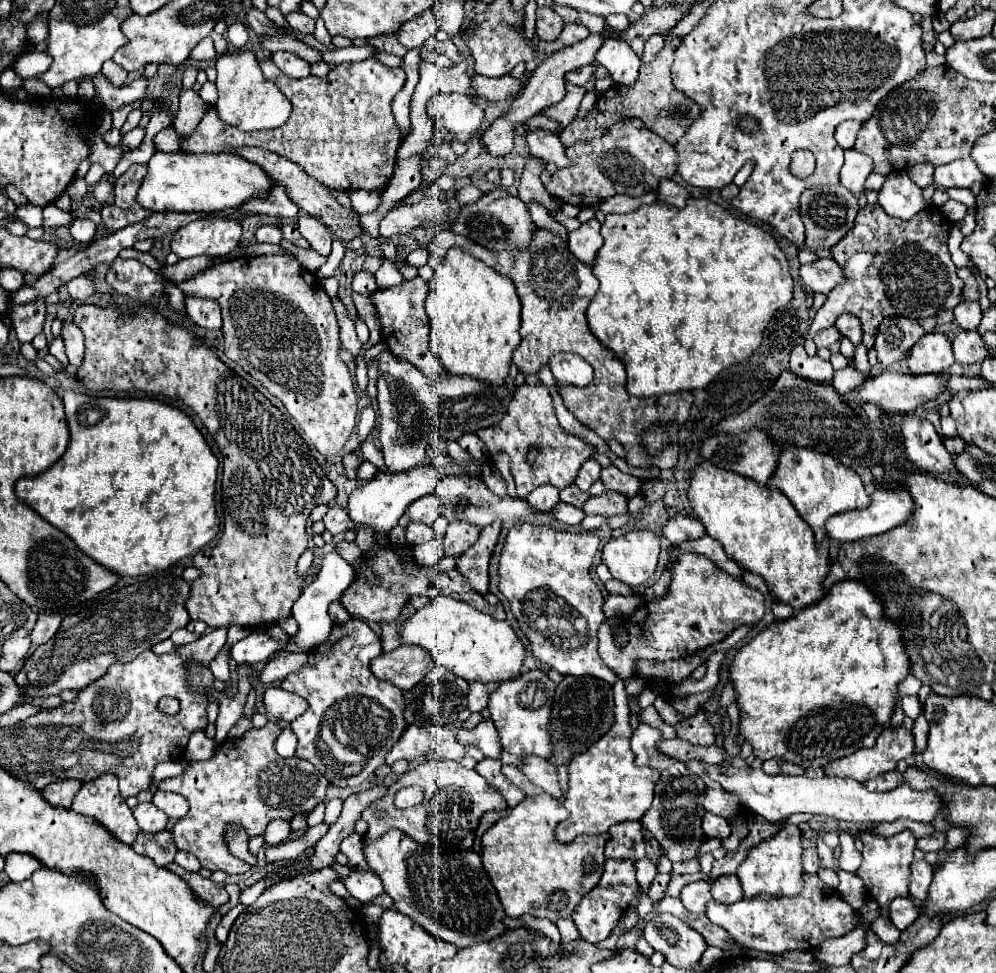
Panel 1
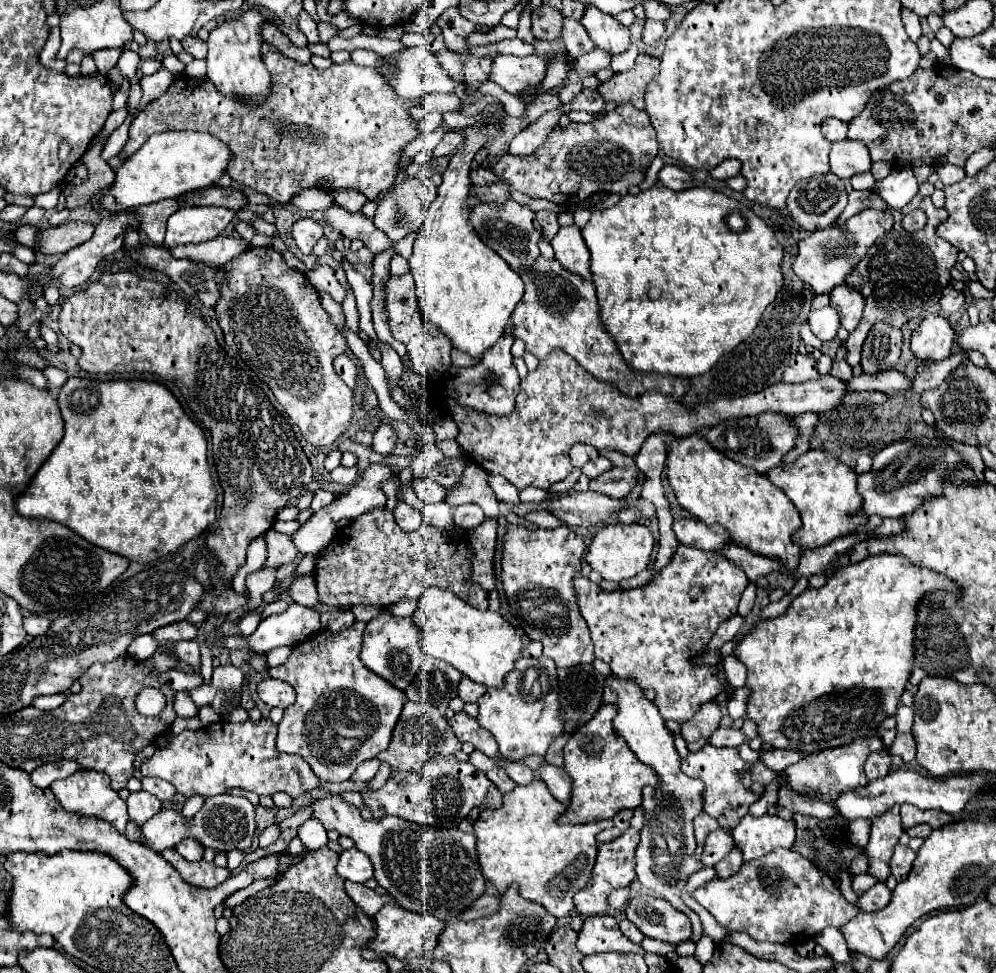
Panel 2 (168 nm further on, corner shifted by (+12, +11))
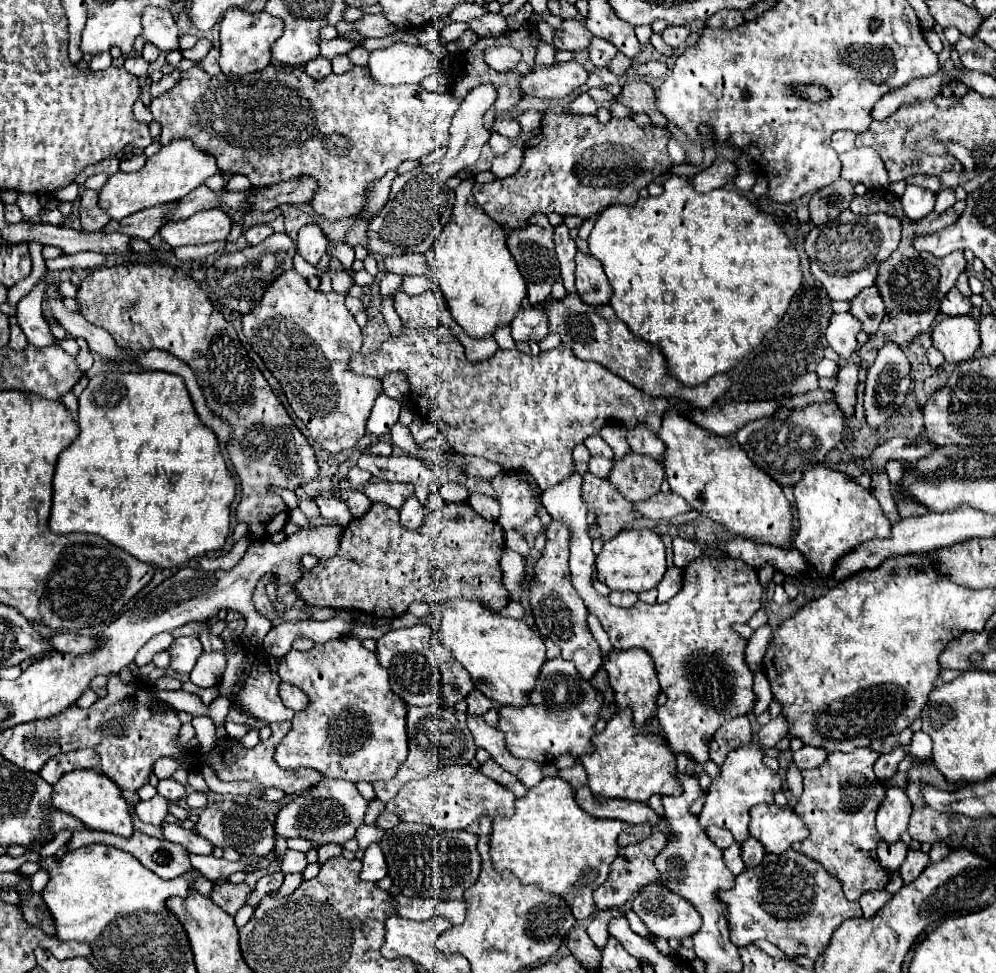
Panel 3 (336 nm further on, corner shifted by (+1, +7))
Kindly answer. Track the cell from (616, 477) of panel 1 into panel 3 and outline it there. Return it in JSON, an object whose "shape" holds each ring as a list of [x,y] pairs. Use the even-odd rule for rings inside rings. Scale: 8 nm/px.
{"shape":[[[593,456],[589,458],[589,468],[595,476],[601,476],[601,478],[607,478],[609,476],[609,470],[613,466],[613,460],[607,460],[607,458],[599,458],[599,456]]]}

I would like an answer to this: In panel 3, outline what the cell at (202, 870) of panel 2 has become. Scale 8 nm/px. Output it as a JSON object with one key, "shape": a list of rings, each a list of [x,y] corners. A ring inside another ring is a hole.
{"shape":[[[225,882],[221,886],[215,886],[213,892],[211,892],[211,900],[221,908],[225,910],[229,916],[235,916],[237,910],[241,906],[247,904],[251,896],[251,886],[249,884],[231,884],[231,882]]]}

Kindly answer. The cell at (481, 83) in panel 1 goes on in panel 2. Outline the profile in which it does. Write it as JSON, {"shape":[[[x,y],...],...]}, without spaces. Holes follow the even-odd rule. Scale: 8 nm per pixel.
{"shape":[[[496,56],[490,80],[510,94],[520,94],[532,84],[540,84],[546,74],[546,60],[540,56]]]}

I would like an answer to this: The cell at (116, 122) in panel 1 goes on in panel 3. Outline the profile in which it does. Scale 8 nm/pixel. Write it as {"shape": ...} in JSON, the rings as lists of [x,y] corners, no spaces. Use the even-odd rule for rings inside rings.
{"shape":[[[174,70],[172,73],[168,75],[164,75],[162,79],[160,79],[156,83],[152,83],[150,86],[150,96],[152,98],[158,97],[164,94],[166,91],[170,90],[175,86],[175,84],[179,81],[180,72]]]}

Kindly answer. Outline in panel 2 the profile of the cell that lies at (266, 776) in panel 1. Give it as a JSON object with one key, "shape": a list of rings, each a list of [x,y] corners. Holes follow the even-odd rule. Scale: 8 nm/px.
{"shape":[[[262,718],[260,722],[246,720],[242,724],[216,722],[200,730],[180,732],[170,746],[156,750],[156,754],[142,762],[140,770],[144,776],[156,776],[168,780],[184,798],[192,796],[216,796],[230,788],[242,788],[256,792],[258,796],[272,796],[284,792],[292,798],[310,792],[320,786],[312,768],[300,756],[282,754],[276,748],[276,726]]]}

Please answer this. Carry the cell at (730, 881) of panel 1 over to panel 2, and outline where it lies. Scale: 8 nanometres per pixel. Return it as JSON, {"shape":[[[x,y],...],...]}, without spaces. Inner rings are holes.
{"shape":[[[732,850],[728,856],[724,856],[716,866],[714,866],[714,870],[716,870],[716,878],[728,878],[728,876],[734,876],[738,870],[740,870],[740,866],[742,866],[742,854],[740,854],[740,850]]]}

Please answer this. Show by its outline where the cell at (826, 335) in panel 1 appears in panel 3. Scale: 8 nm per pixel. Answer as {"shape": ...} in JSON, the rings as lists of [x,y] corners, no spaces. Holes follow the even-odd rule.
{"shape":[[[845,312],[845,314],[833,314],[825,334],[827,334],[829,346],[841,358],[849,358],[853,352],[859,350],[859,344],[857,344],[859,332],[861,332],[859,320],[855,316],[851,316],[851,312]]]}

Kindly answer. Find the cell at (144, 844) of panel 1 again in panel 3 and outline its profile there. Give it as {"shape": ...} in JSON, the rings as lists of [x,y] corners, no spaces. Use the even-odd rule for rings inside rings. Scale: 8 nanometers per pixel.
{"shape":[[[215,802],[205,806],[197,822],[197,834],[207,838],[213,846],[235,848],[239,854],[265,856],[275,848],[275,832],[263,810],[253,806],[241,806],[235,802]]]}

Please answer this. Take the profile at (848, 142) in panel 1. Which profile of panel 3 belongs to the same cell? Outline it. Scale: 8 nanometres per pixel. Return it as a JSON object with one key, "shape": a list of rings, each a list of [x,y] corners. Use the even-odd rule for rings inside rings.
{"shape":[[[835,132],[833,136],[831,136],[831,146],[833,146],[833,150],[835,152],[847,152],[847,150],[851,150],[853,148],[853,144],[855,144],[855,138],[857,138],[857,134],[855,132]]]}

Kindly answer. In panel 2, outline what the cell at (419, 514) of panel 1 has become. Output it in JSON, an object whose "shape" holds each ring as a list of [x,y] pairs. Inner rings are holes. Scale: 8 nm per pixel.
{"shape":[[[428,478],[414,480],[412,488],[414,488],[416,496],[418,496],[422,502],[426,502],[426,504],[428,504],[428,502],[440,502],[440,500],[444,500],[444,496],[446,496],[444,488],[442,488],[440,484],[436,484],[434,480],[428,480]]]}

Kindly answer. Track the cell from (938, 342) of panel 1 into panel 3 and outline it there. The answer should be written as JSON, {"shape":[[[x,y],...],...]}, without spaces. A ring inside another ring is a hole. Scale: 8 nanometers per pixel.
{"shape":[[[959,316],[959,318],[943,318],[935,324],[933,328],[933,344],[937,350],[943,352],[945,360],[947,362],[953,362],[953,364],[959,364],[959,362],[965,362],[969,358],[975,356],[975,352],[979,350],[979,322],[971,316]]]}

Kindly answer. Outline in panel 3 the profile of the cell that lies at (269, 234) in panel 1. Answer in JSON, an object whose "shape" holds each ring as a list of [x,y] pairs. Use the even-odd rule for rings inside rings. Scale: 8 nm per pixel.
{"shape":[[[261,224],[261,226],[253,226],[253,228],[249,228],[249,230],[245,232],[245,238],[249,240],[249,244],[257,244],[257,242],[263,242],[265,238],[269,238],[271,234],[273,234],[273,228]]]}

